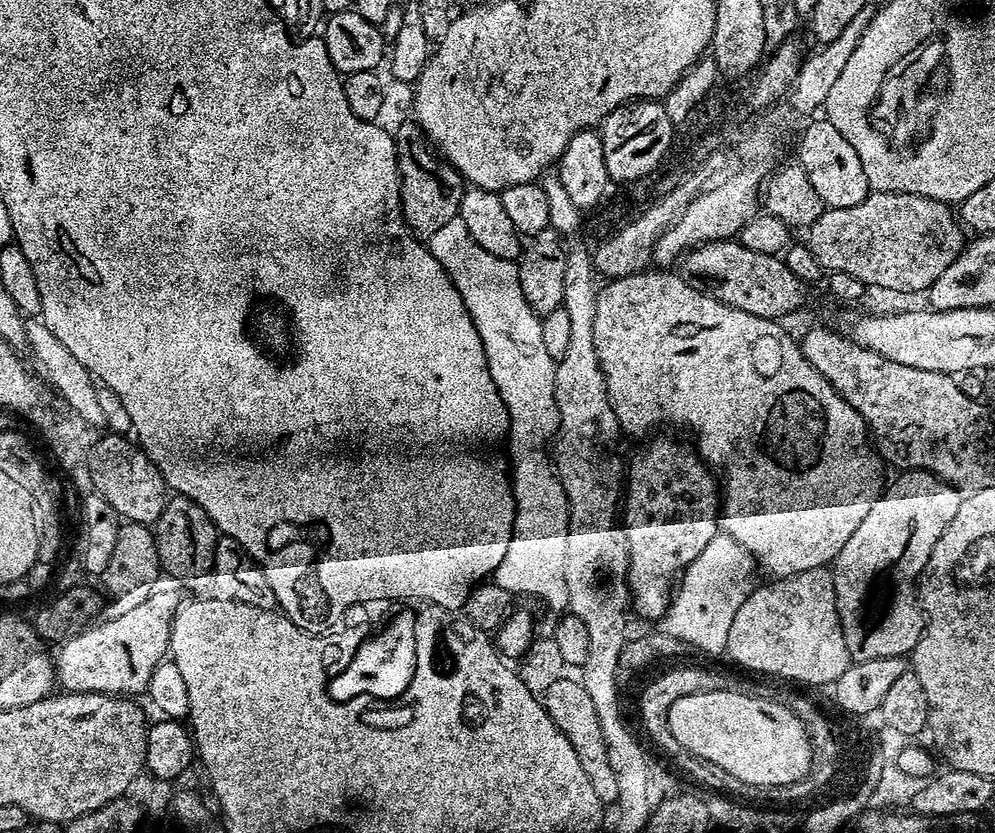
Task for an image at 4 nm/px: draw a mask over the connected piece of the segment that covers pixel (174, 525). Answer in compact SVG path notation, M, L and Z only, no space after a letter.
M173 495L164 503L164 509L154 525L160 567L176 580L192 580L195 576L207 577L212 570L214 550L218 539L216 523L190 498Z

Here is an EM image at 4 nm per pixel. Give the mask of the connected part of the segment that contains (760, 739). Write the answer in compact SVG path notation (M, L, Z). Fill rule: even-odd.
M743 690L734 692L699 692L678 698L668 711L668 735L677 740L684 752L693 757L709 760L722 766L745 786L774 786L780 783L794 783L803 780L811 769L812 744L802 721L791 712L787 703L763 700L760 696L747 696Z

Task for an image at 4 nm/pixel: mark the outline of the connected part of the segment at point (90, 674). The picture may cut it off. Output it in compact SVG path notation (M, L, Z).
M154 590L146 598L146 602L140 603L134 610L129 610L127 614L122 614L122 618L114 618L113 620L105 619L104 624L101 622L93 623L91 626L84 629L83 632L77 632L76 635L71 636L70 639L63 641L59 645L60 653L57 651L54 656L54 663L56 665L56 684L63 689L64 692L104 692L107 696L123 696L125 698L136 698L147 693L148 683L154 674L156 667L165 660L170 652L170 638L172 637L172 620L176 617L176 611L180 607L182 600L172 592L160 592L161 590Z

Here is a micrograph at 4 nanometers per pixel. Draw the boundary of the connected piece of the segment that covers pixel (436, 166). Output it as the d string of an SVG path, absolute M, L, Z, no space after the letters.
M407 122L400 126L394 139L396 165L400 171L400 215L404 217L404 227L417 240L427 242L434 230L446 226L446 222L450 222L458 214L462 184L455 175L452 177L440 172L441 161L426 143L426 137L420 131L419 124Z

